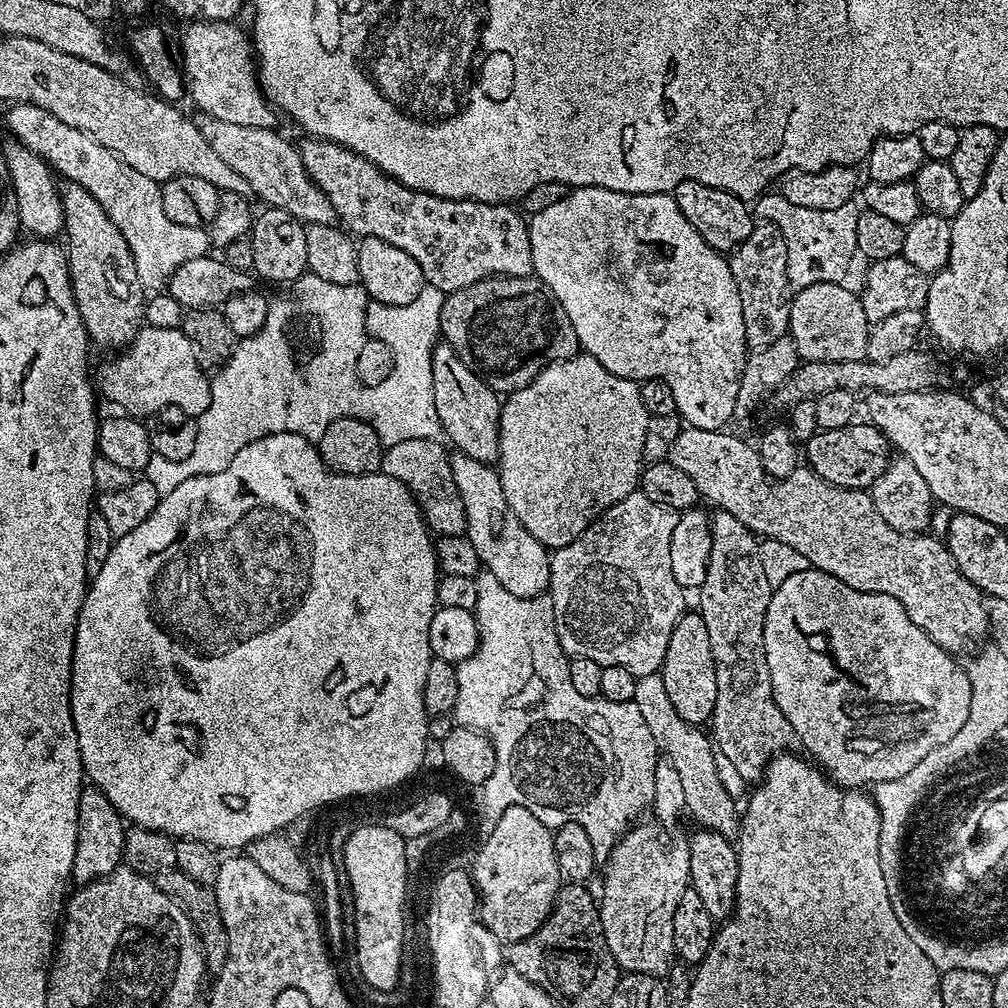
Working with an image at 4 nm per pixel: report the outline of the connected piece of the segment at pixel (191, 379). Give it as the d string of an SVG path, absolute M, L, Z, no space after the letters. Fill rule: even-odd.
M141 327L131 344L117 356L120 356L117 360L101 366L98 388L103 399L105 396L113 400L120 407L117 409L127 415L146 418L151 412L166 406L178 406L178 410L186 410L186 414L198 417L210 406L212 385L209 377L196 360L190 338L186 338L180 328L158 330Z

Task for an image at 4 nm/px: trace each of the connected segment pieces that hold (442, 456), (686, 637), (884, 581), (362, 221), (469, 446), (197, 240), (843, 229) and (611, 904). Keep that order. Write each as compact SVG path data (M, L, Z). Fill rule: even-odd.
M406 438L397 444L387 445L380 471L402 482L402 486L410 490L420 513L424 515L425 524L437 537L463 536L468 530L466 508L462 506L462 494L458 494L458 486L454 486L449 449L443 443L440 445L440 442L436 438Z
M688 610L678 618L670 633L669 645L666 646L666 658L659 661L658 671L662 683L666 685L666 695L682 722L707 725L714 714L718 682L714 670L714 654L710 650L710 634L706 631L706 622L700 617L699 611Z
M687 426L681 427L680 433L674 440L674 444L670 446L667 460L674 466L678 466L678 470L683 470L689 478L694 482L694 486L698 486L698 494L705 501L708 499L710 503L719 511L734 514L734 518L738 518L738 522L742 522L748 528L748 531L757 537L765 540L777 540L778 542L786 542L786 546L791 546L794 550L799 550L806 557L809 566L816 568L819 572L830 574L834 578L838 578L838 582L846 582L846 586L850 586L854 590L862 590L863 592L873 592L874 594L890 594L890 598L898 598L898 602L902 602L902 606L906 610L906 614L910 618L910 622L914 622L914 626L918 626L918 630L922 630L933 640L938 646L942 646L944 651L953 654L960 654L963 648L971 646L975 640L980 640L989 635L988 619L986 618L985 595L979 588L974 586L974 582L970 582L962 574L962 570L958 570L958 564L954 562L954 558L950 554L947 543L943 539L935 540L929 534L917 534L914 532L899 532L894 530L894 526L889 526L882 519L882 514L878 514L878 506L874 506L872 501L872 493L868 490L859 488L836 488L830 482L826 482L821 476L812 471L807 466L798 466L789 476L781 480L773 480L766 474L766 470L760 461L759 451L755 447L752 448L744 440L739 440L736 436L731 436L728 430L715 432L714 430L698 430Z
M304 138L298 147L306 174L330 198L336 220L353 237L377 236L398 250L406 250L418 262L427 287L447 294L487 276L533 275L528 225L511 203L447 200L415 192L333 140Z
M447 342L437 343L432 350L432 361L434 382L434 410L438 410L438 422L440 423L443 435L448 435L447 443L461 456L478 458L478 462L495 465L500 459L500 405L501 397L470 366L458 358L458 354Z
M126 161L120 163L120 172L88 172L88 180L84 180L82 186L97 199L126 240L138 278L145 289L163 289L182 262L209 255L207 231L170 222L170 218L166 218L166 210L162 210L160 184L146 178L146 174L138 174L138 170Z
M776 190L755 201L755 215L761 221L775 224L786 242L786 274L793 289L799 290L814 283L838 284L848 280L852 259L858 256L856 239L861 209L856 207L855 203L851 203L838 206L838 210L806 210L806 206L786 202L786 198Z
M633 827L624 833L606 857L608 865L604 868L604 897L598 900L600 925L606 938L610 954L614 954L616 965L624 972L650 974L667 977L674 963L674 909L678 907L678 898L689 891L690 858L687 847L659 848L652 832L648 828Z

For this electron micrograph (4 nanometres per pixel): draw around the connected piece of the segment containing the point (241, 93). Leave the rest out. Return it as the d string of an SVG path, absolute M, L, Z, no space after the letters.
M197 20L183 25L184 33L178 44L178 64L182 69L182 84L192 95L194 103L205 116L222 118L222 122L234 122L234 126L254 126L255 128L276 128L278 112L261 88L258 68L254 63L254 45L249 33L239 28L239 23L226 20Z

